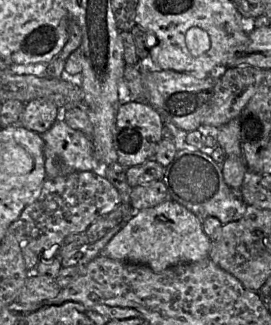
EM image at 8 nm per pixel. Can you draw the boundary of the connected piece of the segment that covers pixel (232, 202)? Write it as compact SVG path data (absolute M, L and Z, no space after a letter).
M197 148L177 151L172 162L165 168L163 182L169 199L187 208L201 221L214 216L224 225L241 220L246 212L247 204L241 190L228 186L223 178L222 167L206 152Z

